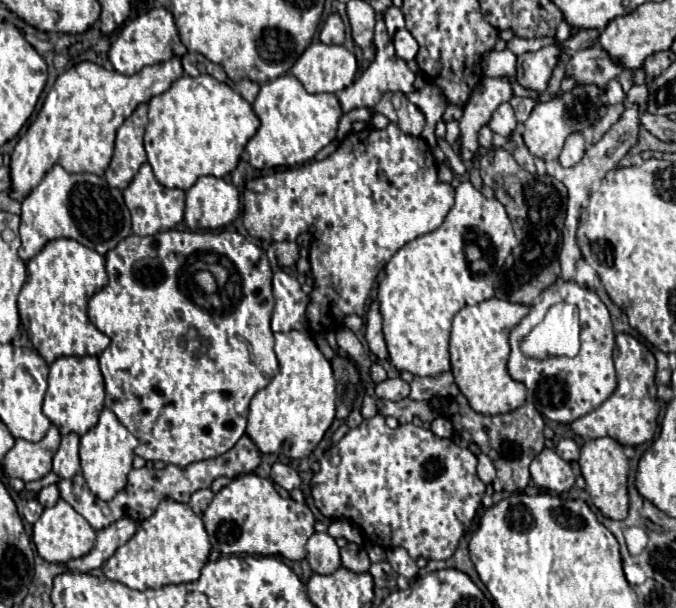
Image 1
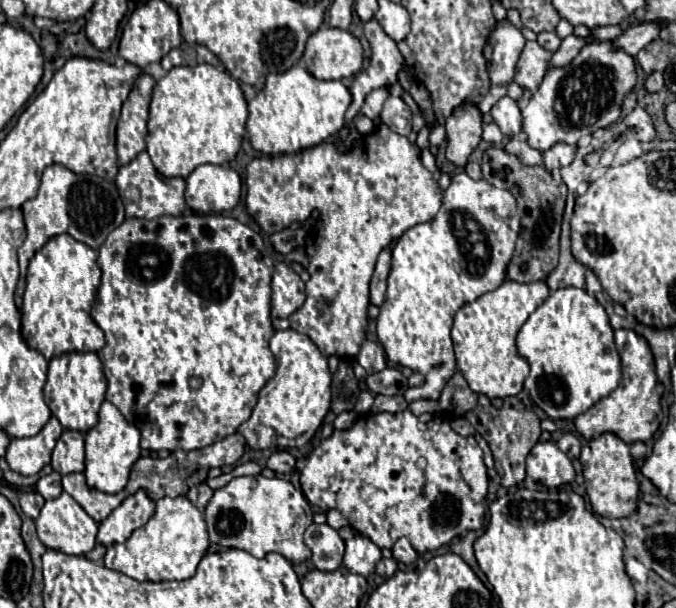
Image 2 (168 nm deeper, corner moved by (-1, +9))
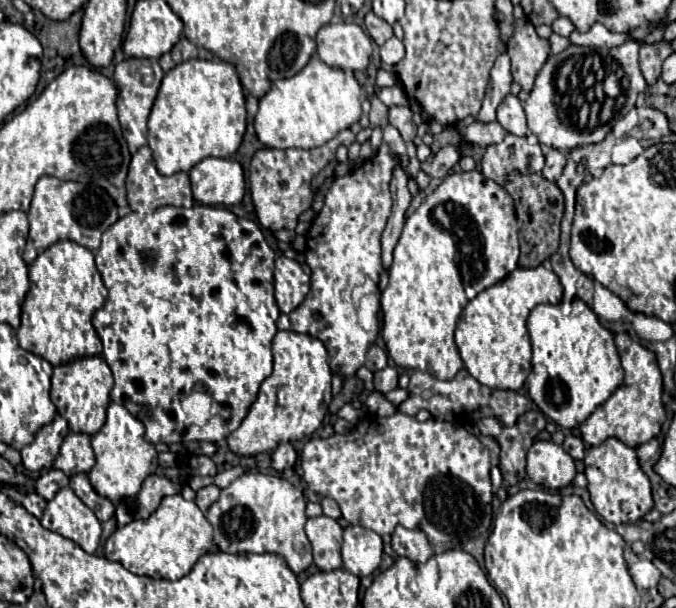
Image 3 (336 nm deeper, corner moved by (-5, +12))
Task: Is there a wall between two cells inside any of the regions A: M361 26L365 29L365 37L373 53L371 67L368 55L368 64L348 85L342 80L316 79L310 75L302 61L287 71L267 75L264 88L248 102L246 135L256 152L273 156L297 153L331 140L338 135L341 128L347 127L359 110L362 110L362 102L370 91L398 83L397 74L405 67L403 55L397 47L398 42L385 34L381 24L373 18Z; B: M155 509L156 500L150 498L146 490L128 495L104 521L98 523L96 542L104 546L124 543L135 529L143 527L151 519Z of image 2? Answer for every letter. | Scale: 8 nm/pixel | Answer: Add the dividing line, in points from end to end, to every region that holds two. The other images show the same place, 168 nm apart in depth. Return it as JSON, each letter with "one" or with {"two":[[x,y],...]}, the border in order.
{"A":{"two":[[348,85],[351,101],[345,112],[345,122],[347,124]]},"B":"one"}

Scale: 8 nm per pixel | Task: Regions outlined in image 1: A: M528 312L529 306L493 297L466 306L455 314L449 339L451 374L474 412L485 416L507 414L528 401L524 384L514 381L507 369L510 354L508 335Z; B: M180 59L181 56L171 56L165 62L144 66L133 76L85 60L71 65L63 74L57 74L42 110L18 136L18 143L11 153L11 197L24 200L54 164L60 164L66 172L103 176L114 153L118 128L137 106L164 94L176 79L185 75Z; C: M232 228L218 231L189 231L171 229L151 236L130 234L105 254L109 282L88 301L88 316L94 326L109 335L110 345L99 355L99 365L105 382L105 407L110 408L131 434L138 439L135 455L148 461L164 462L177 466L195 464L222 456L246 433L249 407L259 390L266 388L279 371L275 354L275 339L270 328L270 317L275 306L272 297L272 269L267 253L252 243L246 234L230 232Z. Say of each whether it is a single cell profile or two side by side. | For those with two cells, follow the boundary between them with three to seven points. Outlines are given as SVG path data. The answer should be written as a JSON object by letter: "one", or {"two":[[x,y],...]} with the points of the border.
{"A":"one","B":"one","C":"one"}

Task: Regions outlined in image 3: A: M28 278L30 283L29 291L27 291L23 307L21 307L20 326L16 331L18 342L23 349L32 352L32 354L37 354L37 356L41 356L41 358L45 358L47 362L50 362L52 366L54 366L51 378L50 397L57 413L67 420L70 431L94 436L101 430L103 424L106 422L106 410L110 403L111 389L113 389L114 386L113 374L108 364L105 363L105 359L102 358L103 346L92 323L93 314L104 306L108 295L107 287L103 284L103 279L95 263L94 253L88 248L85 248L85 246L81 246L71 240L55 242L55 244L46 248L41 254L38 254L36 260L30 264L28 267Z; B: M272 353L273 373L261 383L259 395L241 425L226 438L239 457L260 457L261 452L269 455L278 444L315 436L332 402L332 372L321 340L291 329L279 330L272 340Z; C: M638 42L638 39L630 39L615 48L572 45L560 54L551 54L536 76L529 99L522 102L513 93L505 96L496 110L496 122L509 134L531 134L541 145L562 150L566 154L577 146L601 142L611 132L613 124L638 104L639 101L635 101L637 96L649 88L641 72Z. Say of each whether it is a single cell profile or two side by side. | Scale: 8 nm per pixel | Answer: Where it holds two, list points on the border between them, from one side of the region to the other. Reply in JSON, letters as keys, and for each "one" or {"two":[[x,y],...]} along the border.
{"A":{"two":[[101,355],[76,357],[69,361],[58,363],[54,367]]},"B":"one","C":{"two":[[523,102],[526,126],[529,133]]}}

